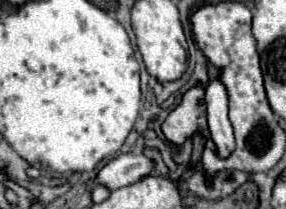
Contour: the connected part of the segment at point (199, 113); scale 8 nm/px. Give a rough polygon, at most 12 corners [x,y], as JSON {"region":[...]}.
{"region":[[201,82],[183,94],[161,124],[175,146],[201,134],[217,152],[207,126]]}

